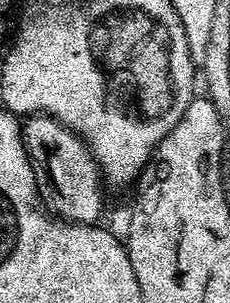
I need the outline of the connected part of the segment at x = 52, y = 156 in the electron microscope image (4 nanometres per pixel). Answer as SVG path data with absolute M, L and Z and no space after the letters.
M33 115L24 122L23 136L30 161L43 174L44 184L46 181L53 192L52 208L66 221L100 222L101 212L105 209L101 168L97 166L97 160L93 158L81 134L73 132L55 117Z

